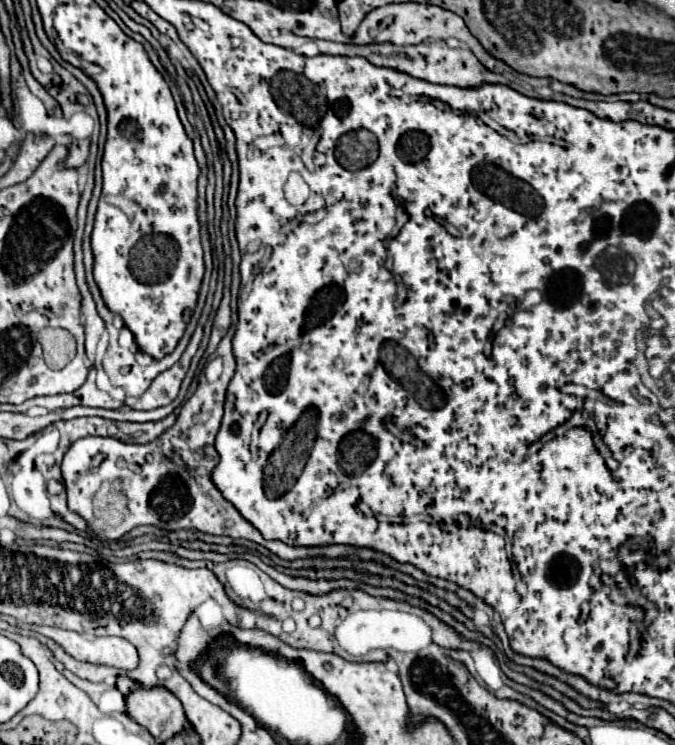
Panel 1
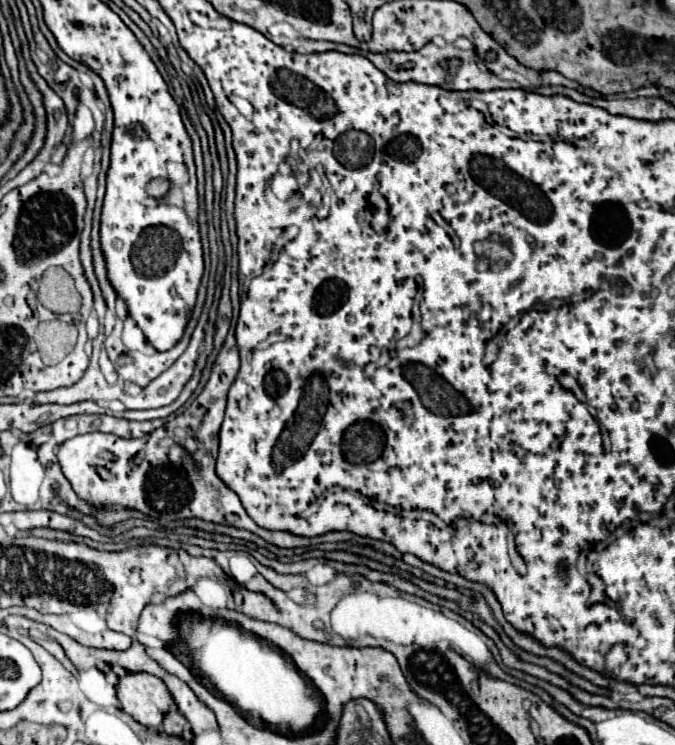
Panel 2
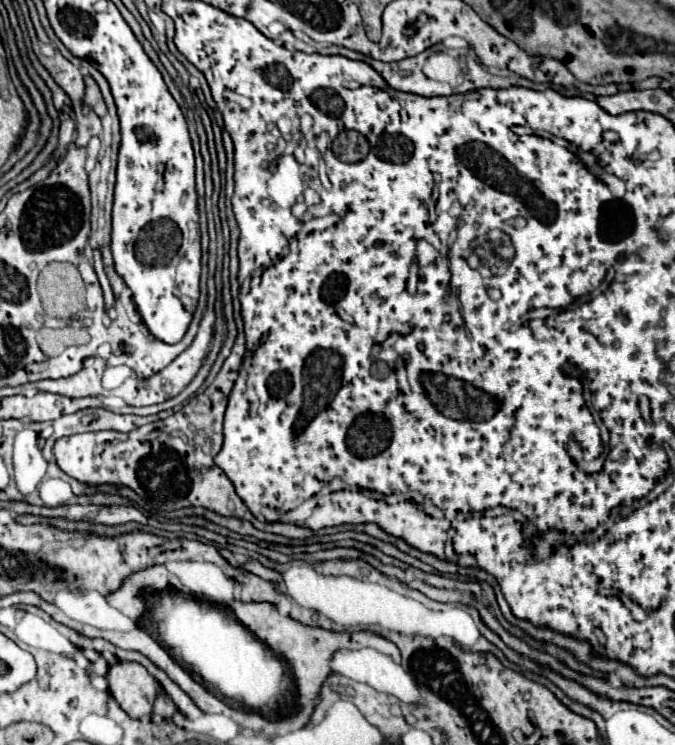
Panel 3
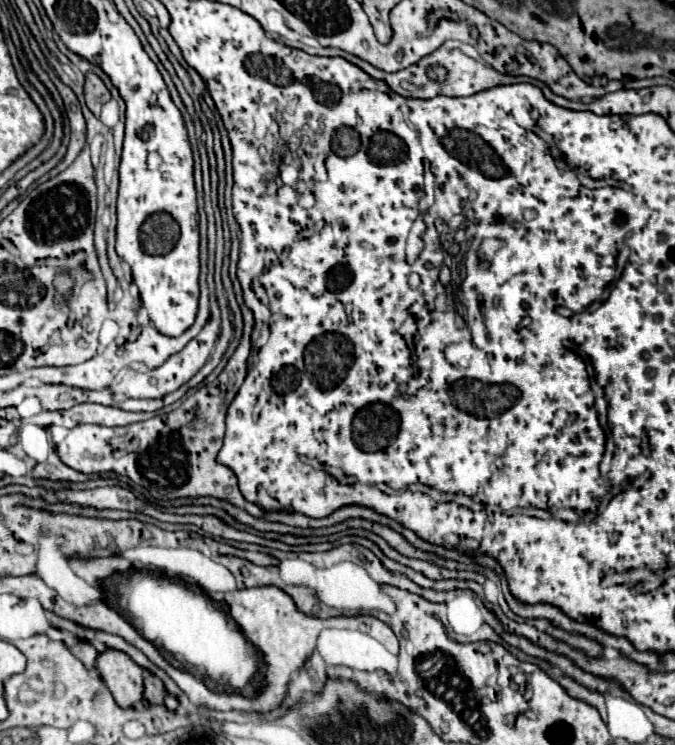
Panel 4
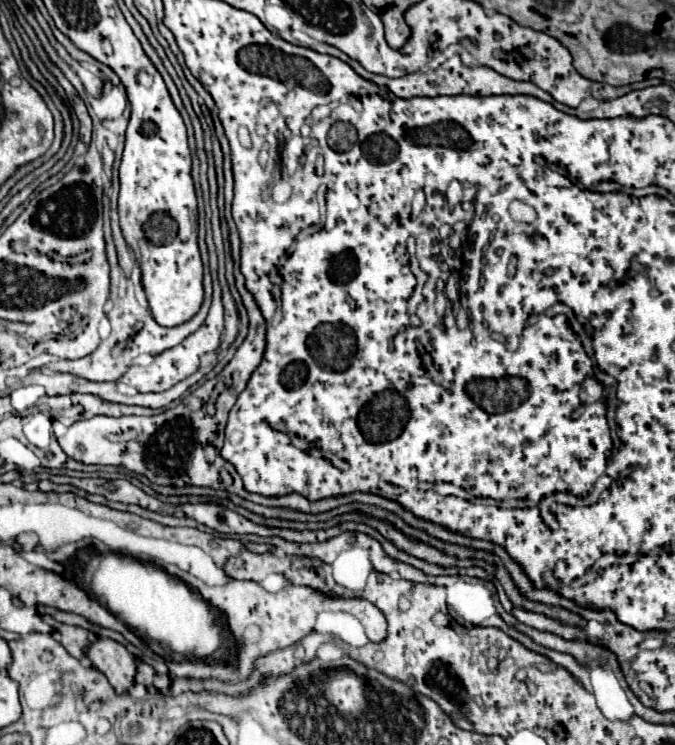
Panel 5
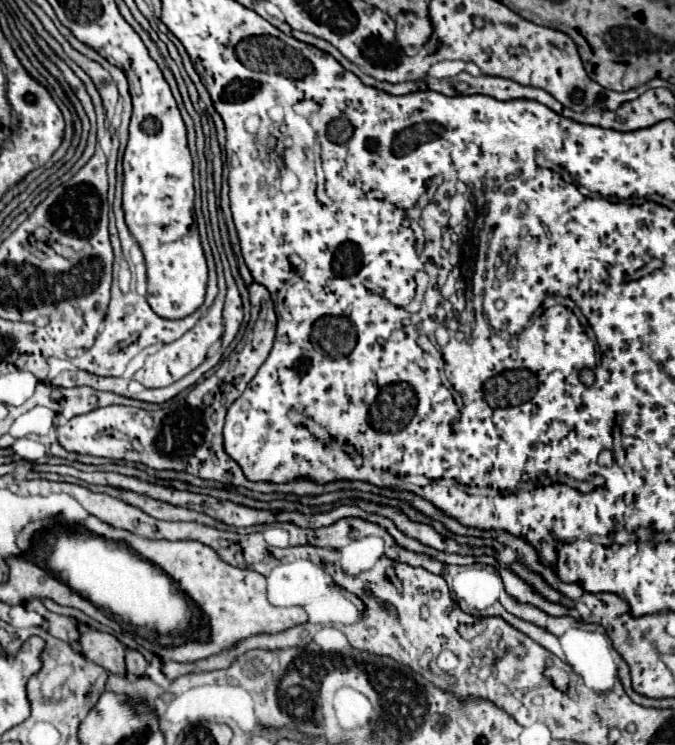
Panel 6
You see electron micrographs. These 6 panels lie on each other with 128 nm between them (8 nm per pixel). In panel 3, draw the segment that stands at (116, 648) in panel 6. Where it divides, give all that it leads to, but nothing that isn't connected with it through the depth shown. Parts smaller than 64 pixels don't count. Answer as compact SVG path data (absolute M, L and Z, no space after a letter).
M116 662L108 668L106 680L110 694L128 716L142 718L152 714L158 682L148 674L142 664Z

